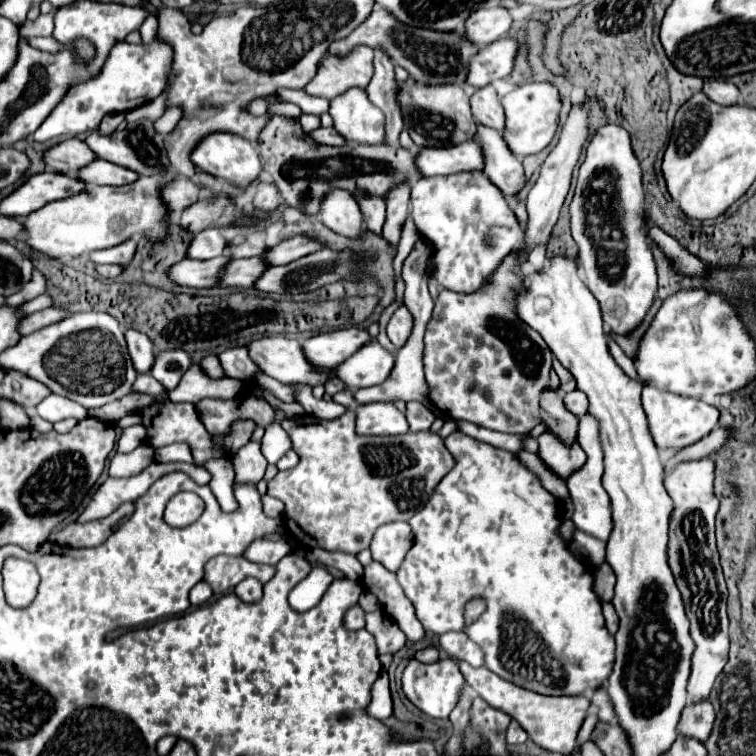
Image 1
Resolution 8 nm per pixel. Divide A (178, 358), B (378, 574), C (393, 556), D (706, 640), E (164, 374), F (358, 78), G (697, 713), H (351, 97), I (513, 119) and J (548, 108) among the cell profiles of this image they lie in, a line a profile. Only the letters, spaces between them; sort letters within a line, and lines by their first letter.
A E
B
C
D
F
G
H
I J

